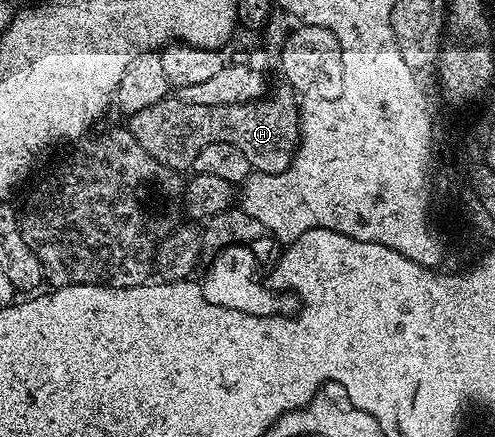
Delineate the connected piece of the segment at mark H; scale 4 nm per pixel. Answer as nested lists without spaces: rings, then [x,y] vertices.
[[[279,84],[275,90],[273,87],[265,98],[257,98],[254,102],[216,108],[204,108],[204,104],[184,104],[177,96],[168,96],[164,101],[152,104],[152,108],[144,108],[129,115],[128,122],[130,133],[136,136],[140,148],[144,148],[148,156],[179,172],[189,171],[196,156],[200,156],[200,151],[208,148],[208,144],[233,144],[235,148],[240,148],[240,152],[244,152],[244,156],[248,156],[251,171],[259,174],[283,174],[292,164],[302,136],[300,102],[294,91],[285,84]]]

